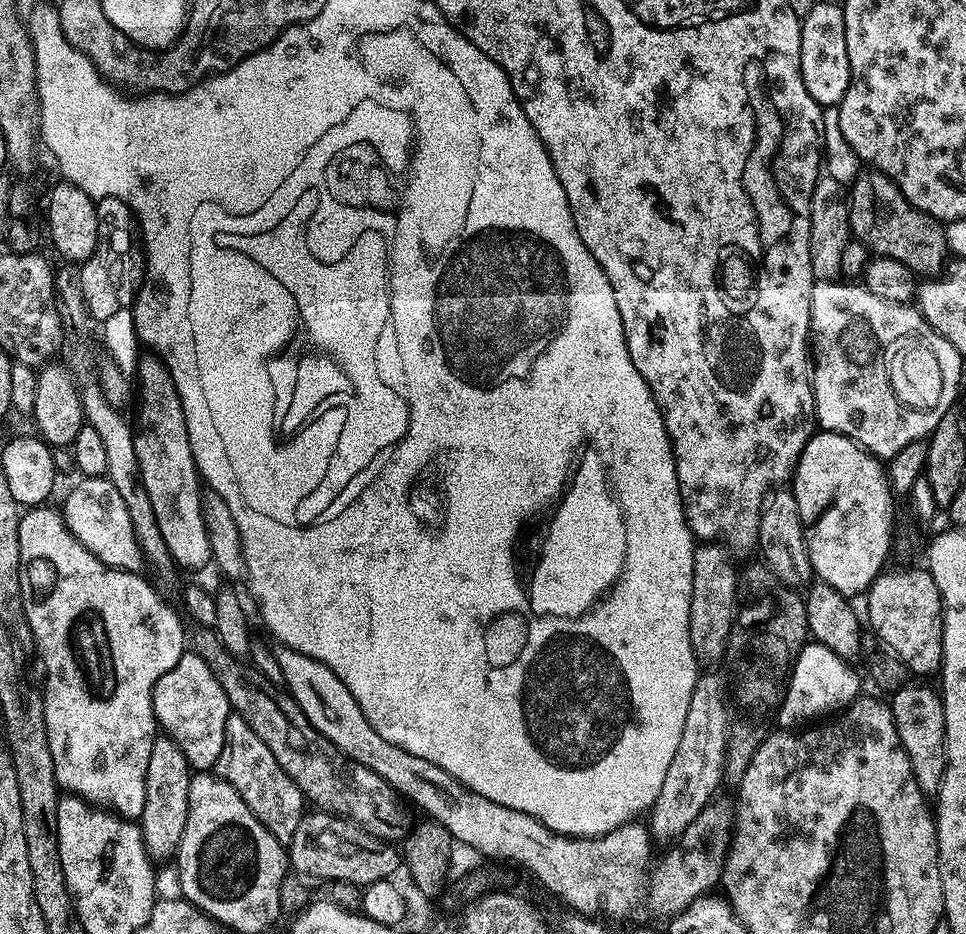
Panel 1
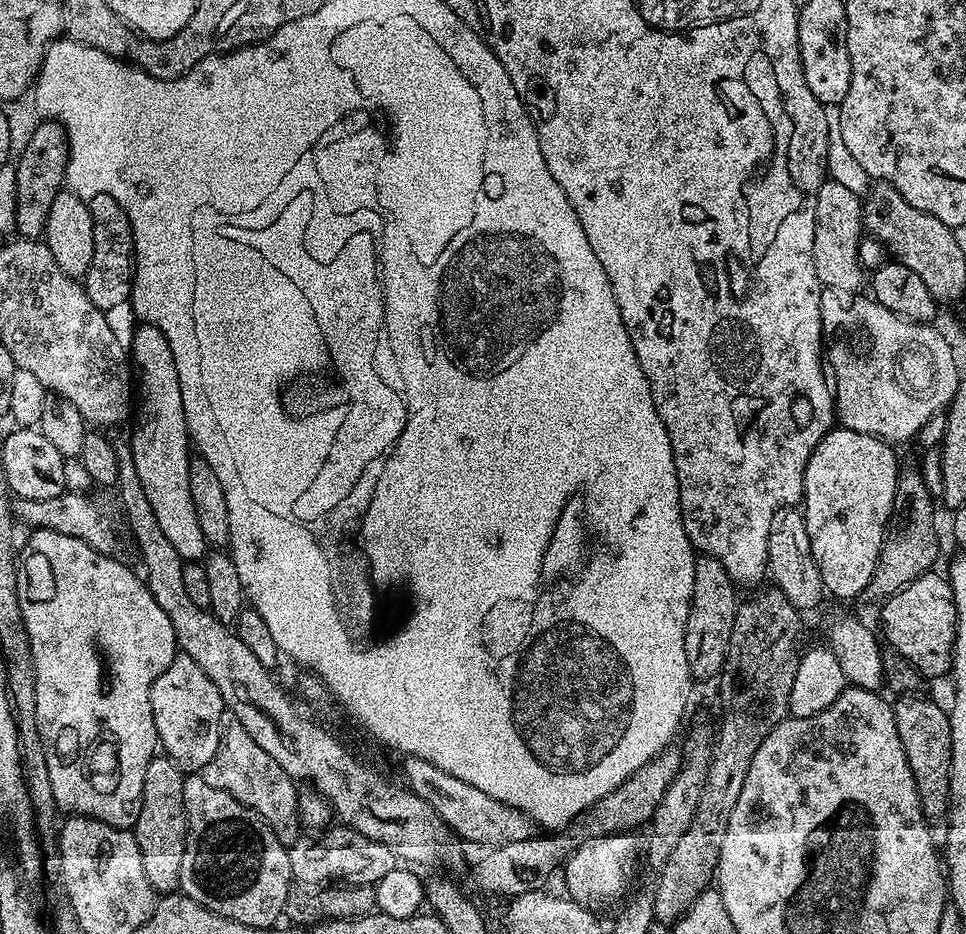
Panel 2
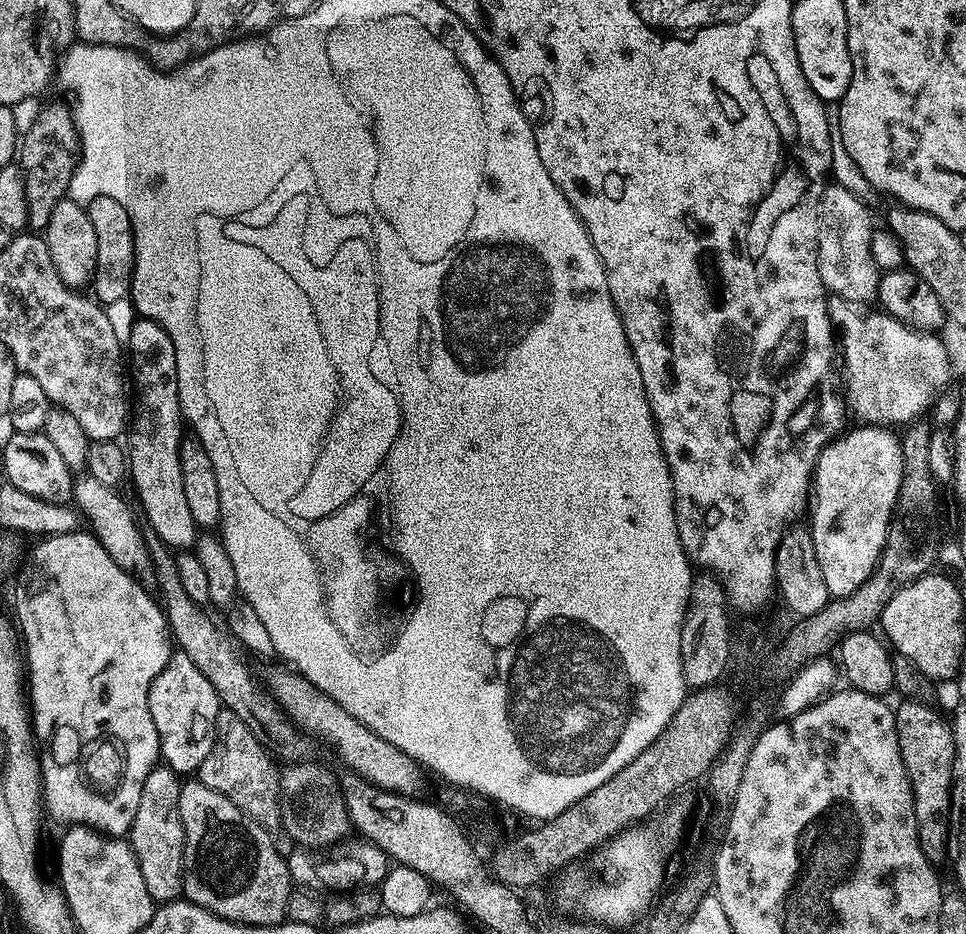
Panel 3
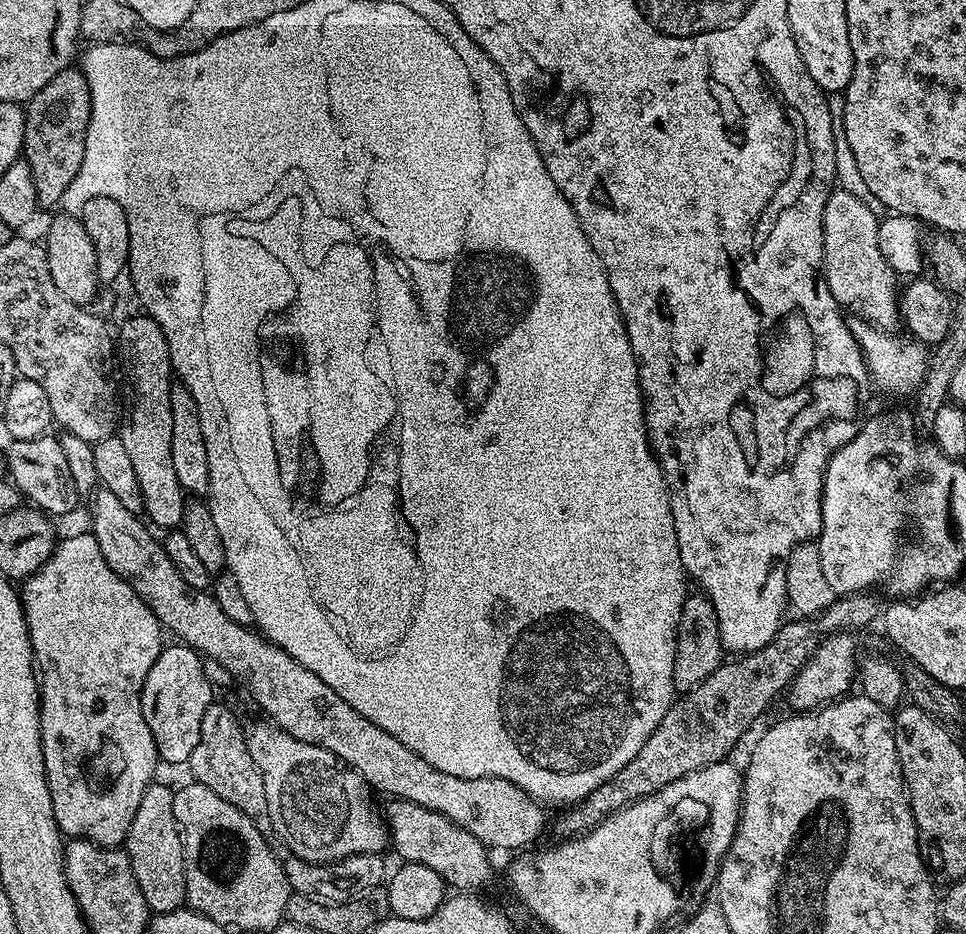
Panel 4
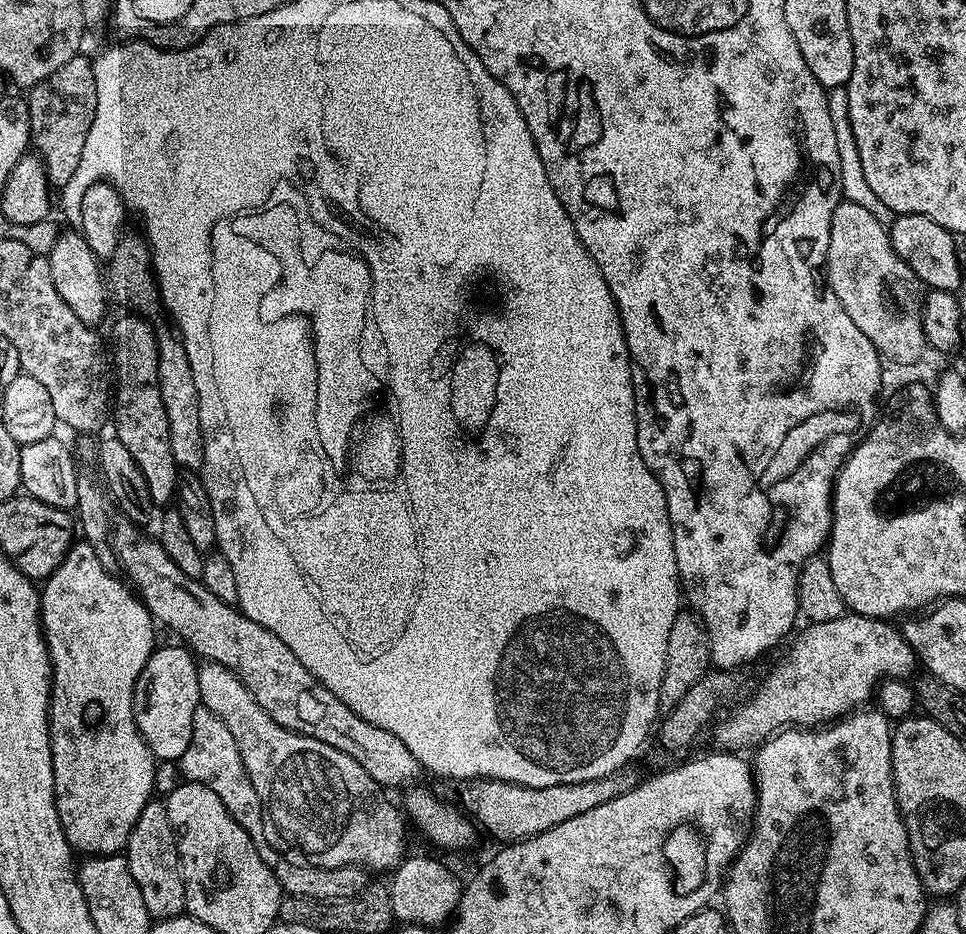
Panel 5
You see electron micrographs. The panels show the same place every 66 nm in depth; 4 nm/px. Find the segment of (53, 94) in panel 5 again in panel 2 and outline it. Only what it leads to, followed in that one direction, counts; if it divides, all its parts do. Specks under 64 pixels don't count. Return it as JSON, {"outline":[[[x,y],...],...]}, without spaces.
{"outline":[[[48,118],[32,132],[20,160],[15,161],[18,178],[16,195],[16,232],[26,240],[40,240],[50,218],[50,206],[60,192],[65,191],[68,179],[68,133],[59,122]]]}

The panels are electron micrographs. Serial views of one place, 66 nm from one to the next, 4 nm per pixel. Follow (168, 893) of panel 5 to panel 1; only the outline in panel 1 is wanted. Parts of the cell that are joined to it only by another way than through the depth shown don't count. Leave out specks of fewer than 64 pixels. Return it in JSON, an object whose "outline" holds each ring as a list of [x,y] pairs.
{"outline":[[[157,735],[150,746],[150,766],[146,766],[146,802],[138,817],[140,833],[148,856],[154,862],[171,861],[182,842],[182,830],[186,830],[188,791],[194,772],[188,767],[186,754],[166,735]]]}

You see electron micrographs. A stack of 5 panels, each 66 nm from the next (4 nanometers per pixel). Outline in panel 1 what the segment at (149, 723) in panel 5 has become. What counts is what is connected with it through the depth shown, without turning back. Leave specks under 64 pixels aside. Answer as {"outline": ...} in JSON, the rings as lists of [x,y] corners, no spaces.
{"outline":[[[185,650],[174,670],[166,670],[152,691],[152,709],[163,735],[172,739],[186,754],[188,767],[212,770],[222,754],[226,718],[230,715],[228,699],[210,666],[194,650]]]}

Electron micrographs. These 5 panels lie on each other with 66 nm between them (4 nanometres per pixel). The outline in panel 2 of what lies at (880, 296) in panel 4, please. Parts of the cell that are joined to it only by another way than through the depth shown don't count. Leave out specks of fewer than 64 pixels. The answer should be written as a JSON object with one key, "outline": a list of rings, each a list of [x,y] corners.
{"outline":[[[825,179],[824,185],[818,190],[816,209],[814,210],[814,266],[825,289],[835,290],[841,294],[856,294],[866,284],[866,269],[860,263],[860,245],[862,233],[864,232],[864,214],[862,211],[861,197],[855,196],[846,186],[834,182],[832,179]]]}

